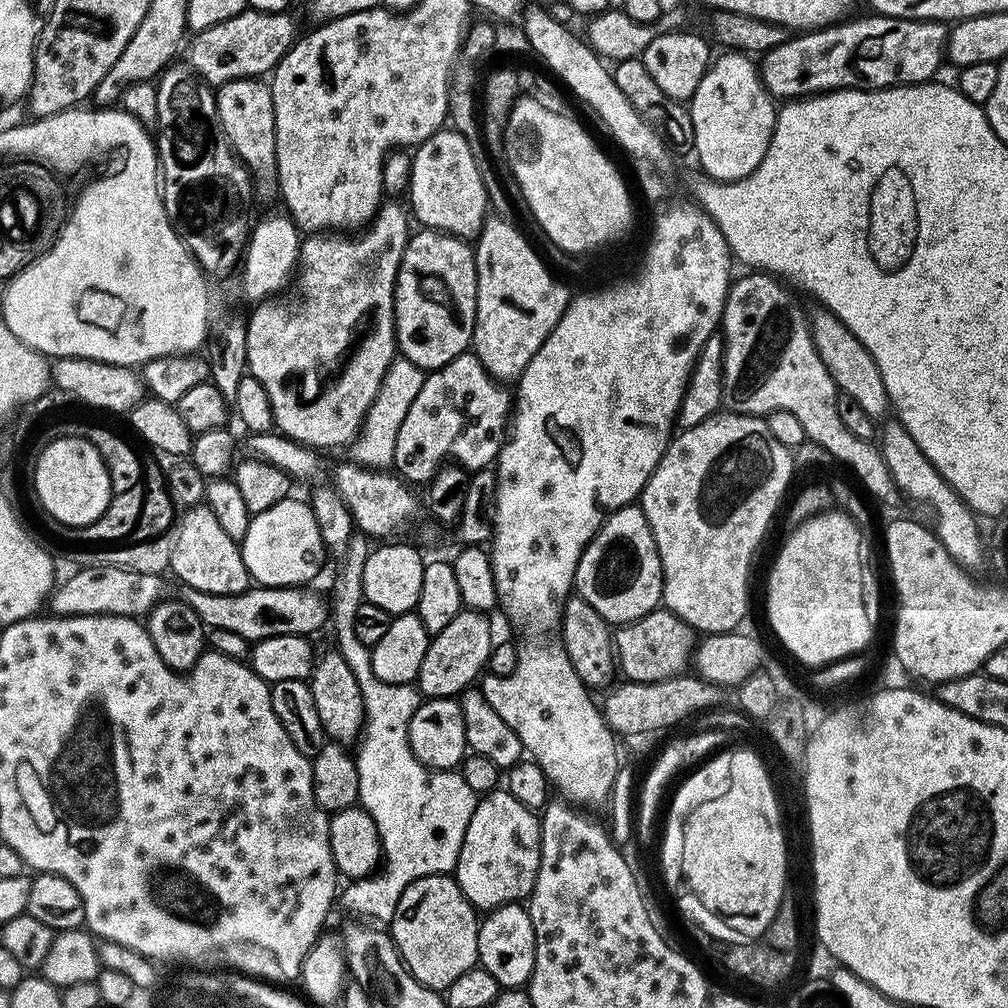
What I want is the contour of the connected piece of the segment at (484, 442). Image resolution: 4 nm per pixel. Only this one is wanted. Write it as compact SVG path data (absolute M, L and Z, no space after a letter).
M471 350L446 362L446 366L429 371L424 377L418 396L414 398L402 421L402 426L399 427L393 458L395 471L409 485L424 486L435 479L438 469L448 461L459 464L472 474L482 468L492 468L499 457L500 449L504 447L506 433L510 428L510 413L514 408L513 397L504 388L507 387L493 380L476 353Z

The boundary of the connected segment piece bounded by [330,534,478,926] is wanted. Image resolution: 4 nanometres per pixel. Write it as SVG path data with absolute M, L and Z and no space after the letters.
M353 535L342 557L344 565L340 568L340 576L344 580L333 586L330 595L330 629L336 639L335 647L342 658L346 658L346 666L354 670L358 690L362 690L364 726L354 752L358 766L358 804L368 811L370 818L374 818L374 826L378 826L382 867L361 880L345 883L338 900L356 915L353 917L388 926L394 918L394 910L398 910L398 898L402 898L410 882L448 874L455 869L478 794L466 786L459 771L433 770L414 758L408 731L410 718L414 718L414 710L418 710L422 697L412 684L382 682L382 678L374 674L371 647L358 642L354 613L360 604L365 603L362 570L369 551L369 537Z

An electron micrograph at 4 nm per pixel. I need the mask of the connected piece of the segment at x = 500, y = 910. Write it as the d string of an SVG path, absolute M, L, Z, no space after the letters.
M523 903L503 904L491 909L488 917L480 920L478 930L478 964L486 970L486 974L500 983L501 989L523 989L534 970L536 957L536 939L534 938L534 922L530 922L530 914Z

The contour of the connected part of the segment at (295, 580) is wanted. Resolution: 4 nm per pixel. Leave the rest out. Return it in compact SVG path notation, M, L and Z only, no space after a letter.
M295 498L280 500L270 510L253 515L246 538L239 541L240 553L249 577L265 588L299 588L311 580L324 564L326 549L311 503Z

